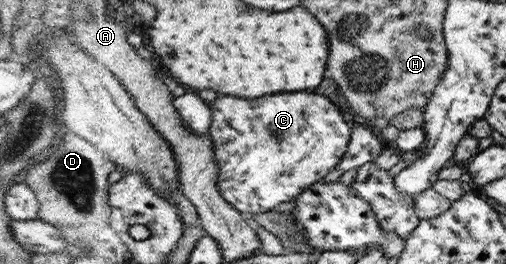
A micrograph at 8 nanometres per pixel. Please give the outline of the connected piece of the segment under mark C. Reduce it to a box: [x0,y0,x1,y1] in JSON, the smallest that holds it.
[209,94,349,213]

